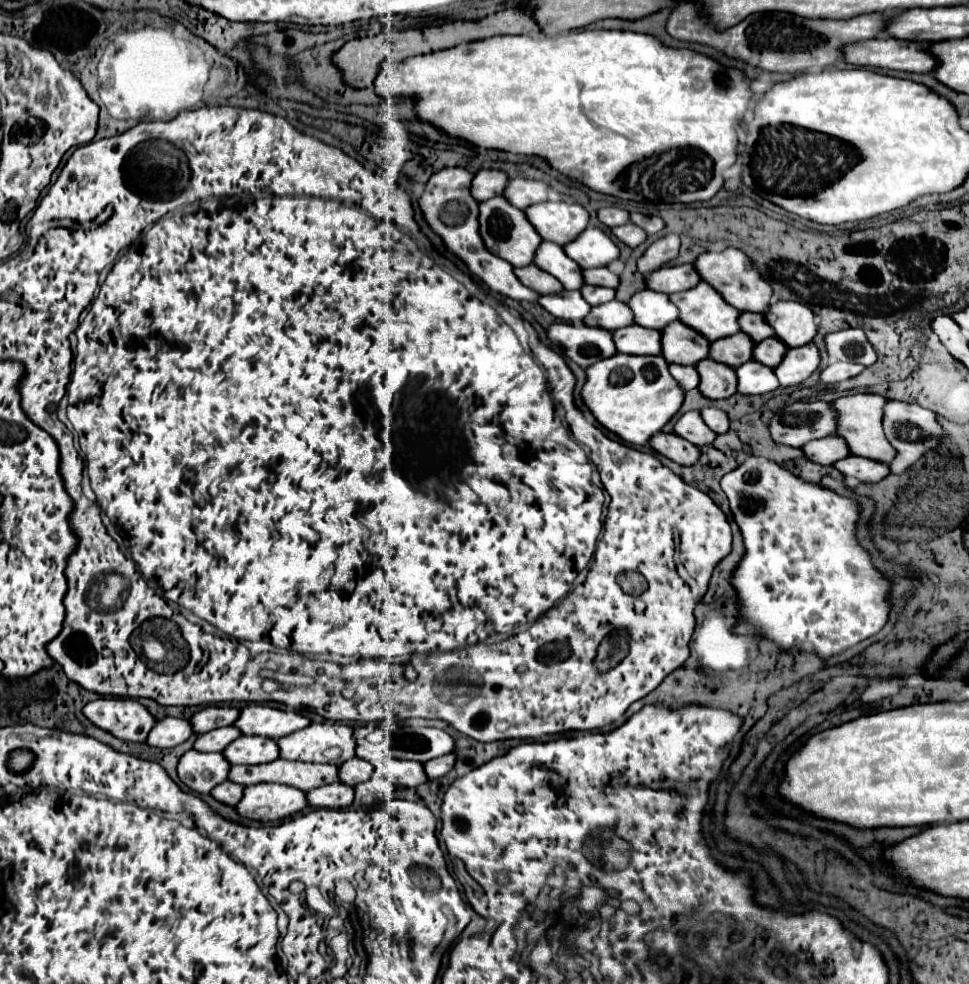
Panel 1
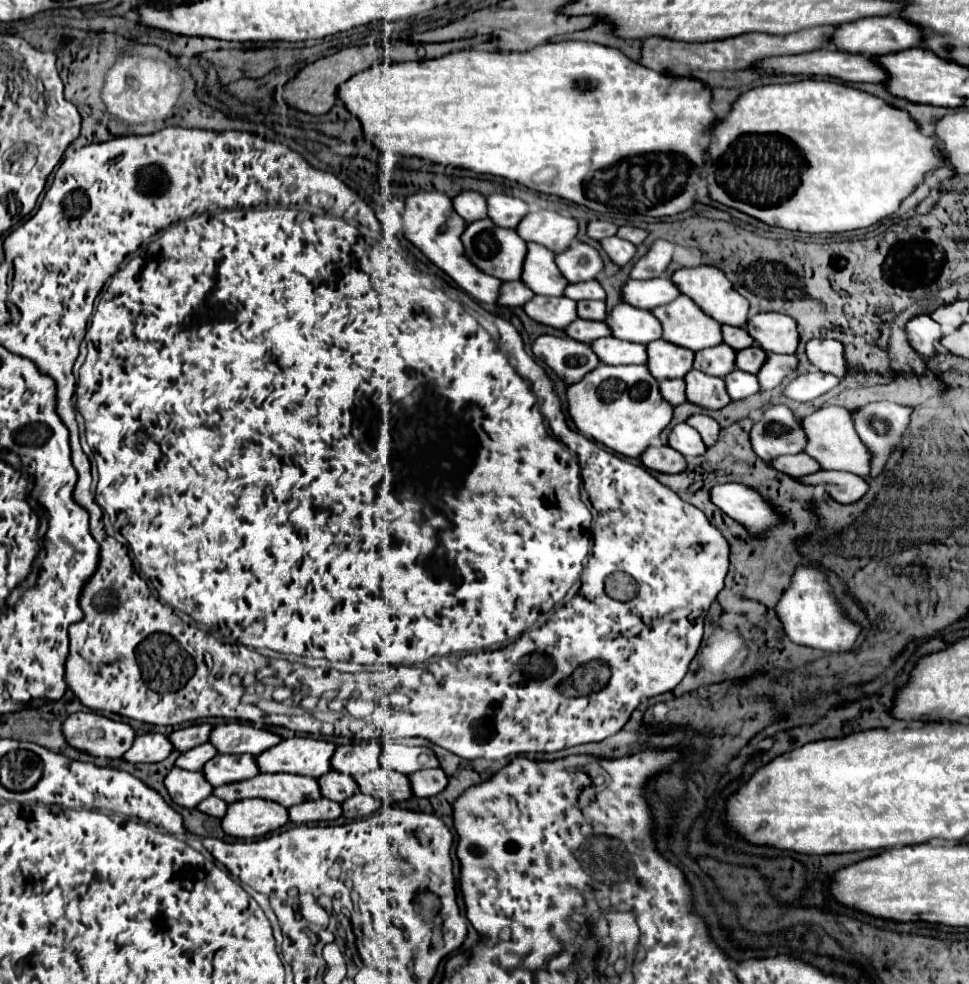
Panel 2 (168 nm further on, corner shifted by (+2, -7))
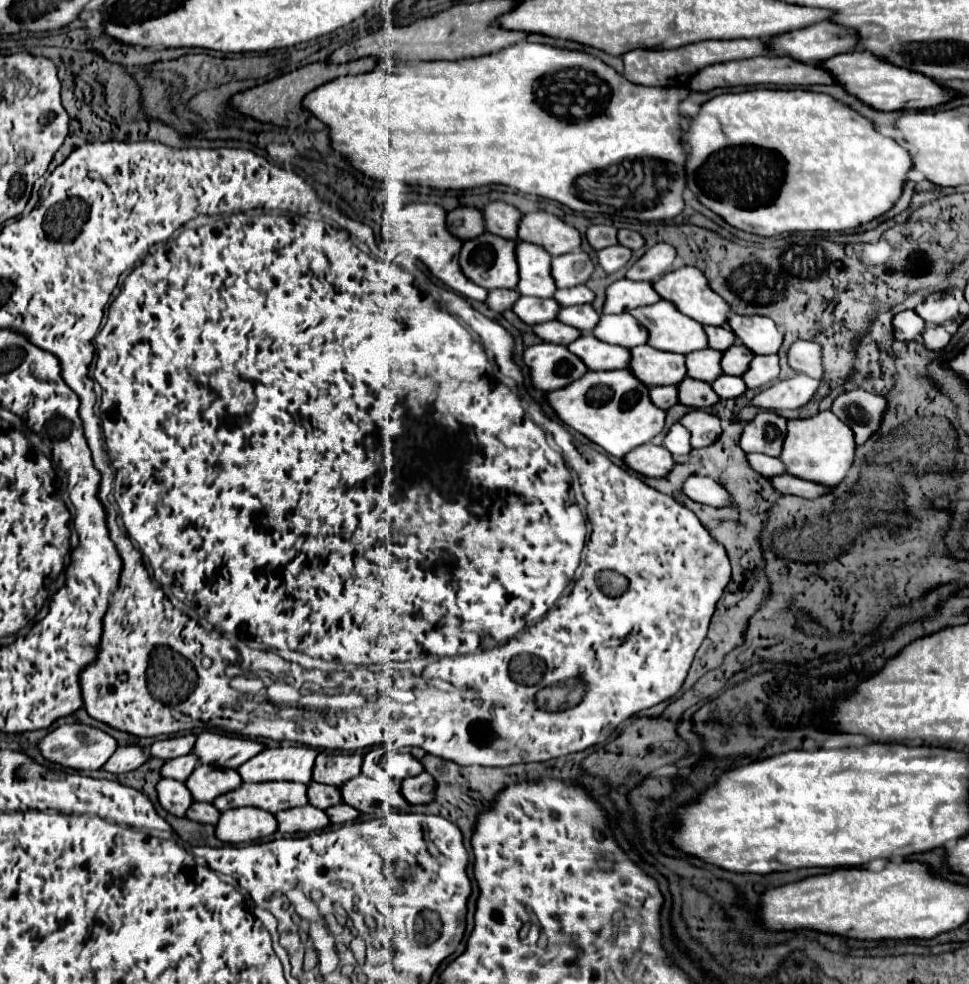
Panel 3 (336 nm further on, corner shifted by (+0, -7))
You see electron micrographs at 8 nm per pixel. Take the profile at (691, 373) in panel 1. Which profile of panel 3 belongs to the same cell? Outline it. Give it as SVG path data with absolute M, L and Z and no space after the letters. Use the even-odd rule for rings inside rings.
M675 386L649 388L649 396L651 396L651 402L661 410L667 410L667 408L671 408L671 406L675 406L679 402L677 396L675 396Z

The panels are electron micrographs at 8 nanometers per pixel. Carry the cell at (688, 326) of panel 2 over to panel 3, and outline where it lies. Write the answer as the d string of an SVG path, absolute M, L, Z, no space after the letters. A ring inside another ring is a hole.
M659 300L651 306L633 308L629 314L647 328L647 344L657 350L689 354L707 348L707 336L703 334L703 326L687 318L685 314L679 314L679 310L671 306L671 302Z

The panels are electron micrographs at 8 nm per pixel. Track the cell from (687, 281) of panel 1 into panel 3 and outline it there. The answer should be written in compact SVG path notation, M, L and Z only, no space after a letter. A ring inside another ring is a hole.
M617 280L607 288L607 298L603 304L603 314L621 314L633 310L637 306L647 306L659 302L659 294L655 294L649 282L633 282L633 280Z

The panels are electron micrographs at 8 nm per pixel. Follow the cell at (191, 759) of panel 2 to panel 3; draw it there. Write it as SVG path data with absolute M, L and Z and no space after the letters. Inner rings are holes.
M187 754L187 756L179 756L175 760L167 760L161 768L161 778L173 778L173 780L187 780L191 770L197 766L197 758L195 754Z

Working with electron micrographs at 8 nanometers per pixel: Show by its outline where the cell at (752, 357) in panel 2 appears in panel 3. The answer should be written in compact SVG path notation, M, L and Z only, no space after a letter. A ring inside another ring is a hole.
M737 342L727 350L723 350L721 370L723 374L729 374L729 376L743 376L743 370L747 370L751 358L753 358L751 350L747 350L743 344Z

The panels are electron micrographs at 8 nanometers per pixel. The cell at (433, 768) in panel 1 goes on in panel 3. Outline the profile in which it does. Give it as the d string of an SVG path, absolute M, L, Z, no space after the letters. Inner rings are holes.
M421 772L401 782L401 794L409 804L429 804L435 798L435 780Z

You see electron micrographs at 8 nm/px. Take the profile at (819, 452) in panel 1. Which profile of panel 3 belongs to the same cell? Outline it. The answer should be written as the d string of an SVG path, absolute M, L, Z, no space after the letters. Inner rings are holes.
M747 454L747 462L757 474L761 474L765 478L771 478L775 474L783 474L783 464L779 462L779 458L771 458L765 454Z

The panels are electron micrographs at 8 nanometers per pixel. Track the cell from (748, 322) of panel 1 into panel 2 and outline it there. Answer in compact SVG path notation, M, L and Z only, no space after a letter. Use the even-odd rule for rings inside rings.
M723 326L723 342L733 346L735 350L743 350L755 344L755 340L747 334L747 330L737 326Z

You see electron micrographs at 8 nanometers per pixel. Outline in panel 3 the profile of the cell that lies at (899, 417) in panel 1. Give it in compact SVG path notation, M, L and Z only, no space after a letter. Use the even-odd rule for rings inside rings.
M855 388L839 394L831 404L831 412L853 430L855 442L863 444L879 428L885 406L883 396Z

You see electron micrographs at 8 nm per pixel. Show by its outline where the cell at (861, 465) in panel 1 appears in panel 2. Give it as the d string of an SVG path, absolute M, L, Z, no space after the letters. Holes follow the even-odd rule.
M815 472L809 474L805 478L801 478L801 482L809 482L813 486L821 486L825 488L825 492L829 492L829 496L833 496L837 502L841 504L849 504L849 502L857 502L859 498L863 498L869 490L869 482L857 474L849 474L849 472Z

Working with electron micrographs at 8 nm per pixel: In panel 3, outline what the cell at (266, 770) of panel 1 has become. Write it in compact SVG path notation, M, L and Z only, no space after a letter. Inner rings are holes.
M263 782L263 784L241 784L239 788L215 798L213 806L219 812L229 808L255 806L277 814L279 810L289 810L307 804L307 786L299 782Z

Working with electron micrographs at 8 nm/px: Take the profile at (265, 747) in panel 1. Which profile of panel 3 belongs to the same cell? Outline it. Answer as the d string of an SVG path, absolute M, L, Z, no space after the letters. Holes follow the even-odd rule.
M195 766L191 776L185 780L187 790L195 802L213 802L219 794L235 790L241 778L235 770L219 770L217 766Z

